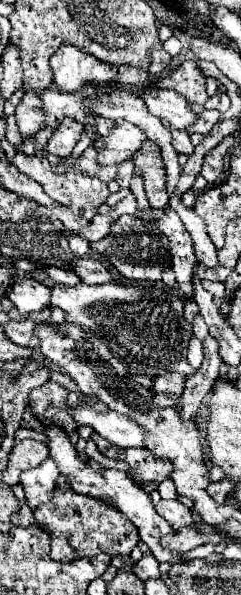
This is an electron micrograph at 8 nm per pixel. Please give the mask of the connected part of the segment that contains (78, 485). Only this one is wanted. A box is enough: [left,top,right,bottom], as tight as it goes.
[44,425,184,563]

